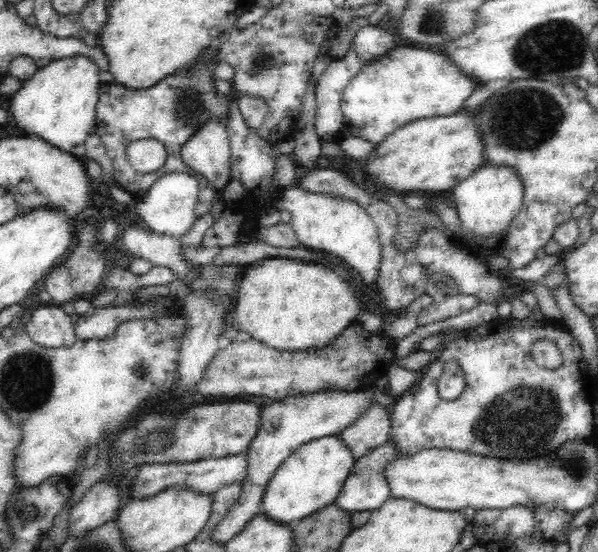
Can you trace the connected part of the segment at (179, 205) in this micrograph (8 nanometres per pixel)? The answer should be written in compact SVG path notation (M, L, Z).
M166 173L157 178L146 193L135 196L133 205L140 219L152 231L170 236L183 236L195 222L195 203L199 194L198 180L187 173Z

